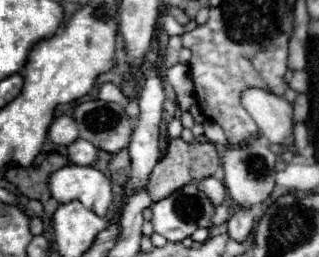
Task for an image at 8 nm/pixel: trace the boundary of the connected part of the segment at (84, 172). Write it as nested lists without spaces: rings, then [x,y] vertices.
[[[64,166],[50,174],[48,186],[58,204],[80,200],[98,216],[106,216],[114,200],[110,178],[92,166]]]

